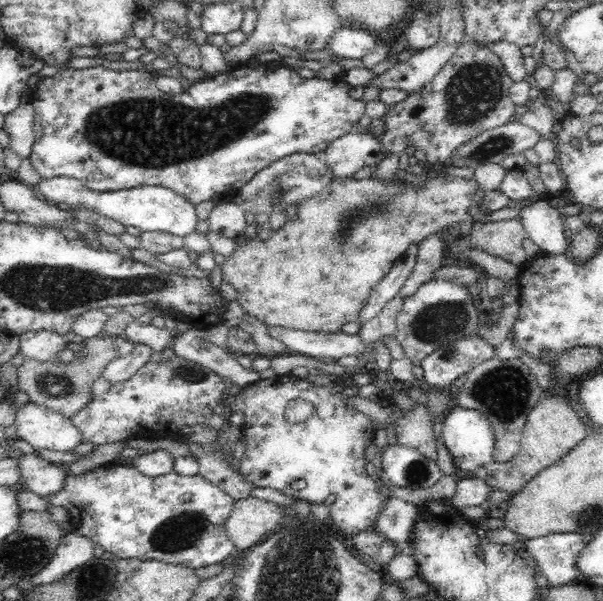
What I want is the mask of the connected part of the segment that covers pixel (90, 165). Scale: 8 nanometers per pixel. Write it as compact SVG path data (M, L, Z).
M260 63L255 68L247 64L237 65L228 72L216 73L210 77L196 79L182 94L164 94L157 88L156 74L148 71L123 70L117 71L102 66L94 66L83 69L68 69L58 71L55 75L41 80L36 86L34 108L34 133L35 142L29 156L31 164L42 179L49 180L55 176L67 176L80 180L83 186L95 192L118 191L119 189L137 188L143 185L162 185L165 188L174 189L181 193L191 204L205 202L213 198L215 194L223 194L231 188L239 190L245 183L249 183L259 171L267 168L267 165L276 160L289 156L293 152L307 152L309 154L323 153L332 140L351 133L353 122L359 121L365 116L366 103L354 100L350 96L351 86L342 77L322 80L317 77L303 78L292 67L280 64L280 66L266 66Z

